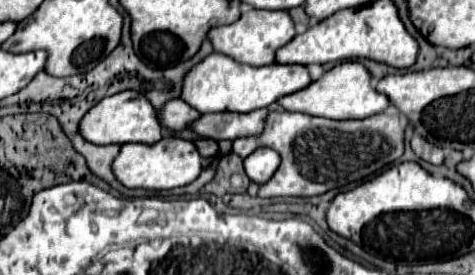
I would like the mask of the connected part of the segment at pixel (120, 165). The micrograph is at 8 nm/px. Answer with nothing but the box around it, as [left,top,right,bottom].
[112,137,202,189]

